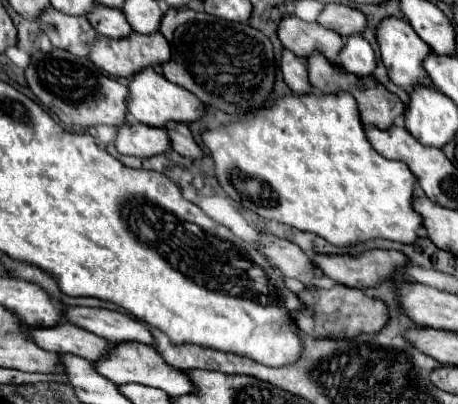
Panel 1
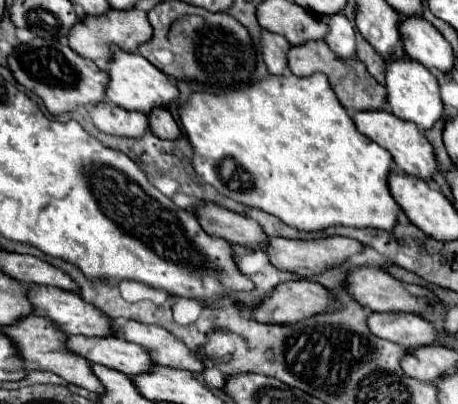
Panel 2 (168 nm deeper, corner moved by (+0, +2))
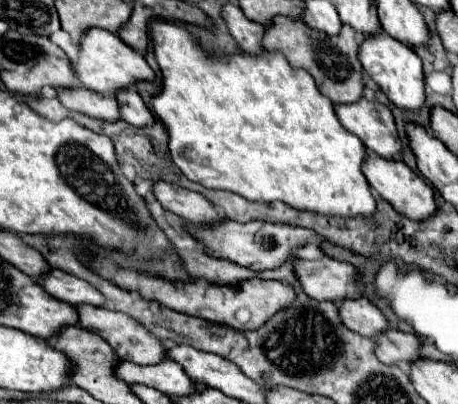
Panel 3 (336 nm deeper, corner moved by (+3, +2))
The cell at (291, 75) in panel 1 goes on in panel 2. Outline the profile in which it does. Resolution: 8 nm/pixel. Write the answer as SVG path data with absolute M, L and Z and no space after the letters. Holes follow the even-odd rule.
M267 31L261 33L261 53L273 75L285 75L289 71L289 67L287 67L289 47L291 45L281 35L267 33Z

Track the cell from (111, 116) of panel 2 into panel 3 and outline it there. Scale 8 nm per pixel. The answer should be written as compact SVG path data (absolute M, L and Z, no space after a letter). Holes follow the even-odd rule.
M70 87L70 89L56 89L58 99L64 107L72 111L82 111L90 117L104 119L104 121L118 121L118 101L114 95L96 95L96 91L88 91L84 87Z

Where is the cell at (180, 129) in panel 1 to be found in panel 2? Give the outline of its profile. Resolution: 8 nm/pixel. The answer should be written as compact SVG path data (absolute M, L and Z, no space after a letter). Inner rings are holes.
M167 109L151 111L149 123L151 123L151 131L161 139L177 139L181 135L179 125L175 123L175 119L171 117L171 113Z

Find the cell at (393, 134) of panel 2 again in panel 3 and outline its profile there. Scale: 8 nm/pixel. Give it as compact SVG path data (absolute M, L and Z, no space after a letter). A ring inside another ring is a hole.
M360 99L358 103L334 105L334 111L342 127L354 133L366 149L386 159L398 159L402 145L396 135L394 117L386 105Z

